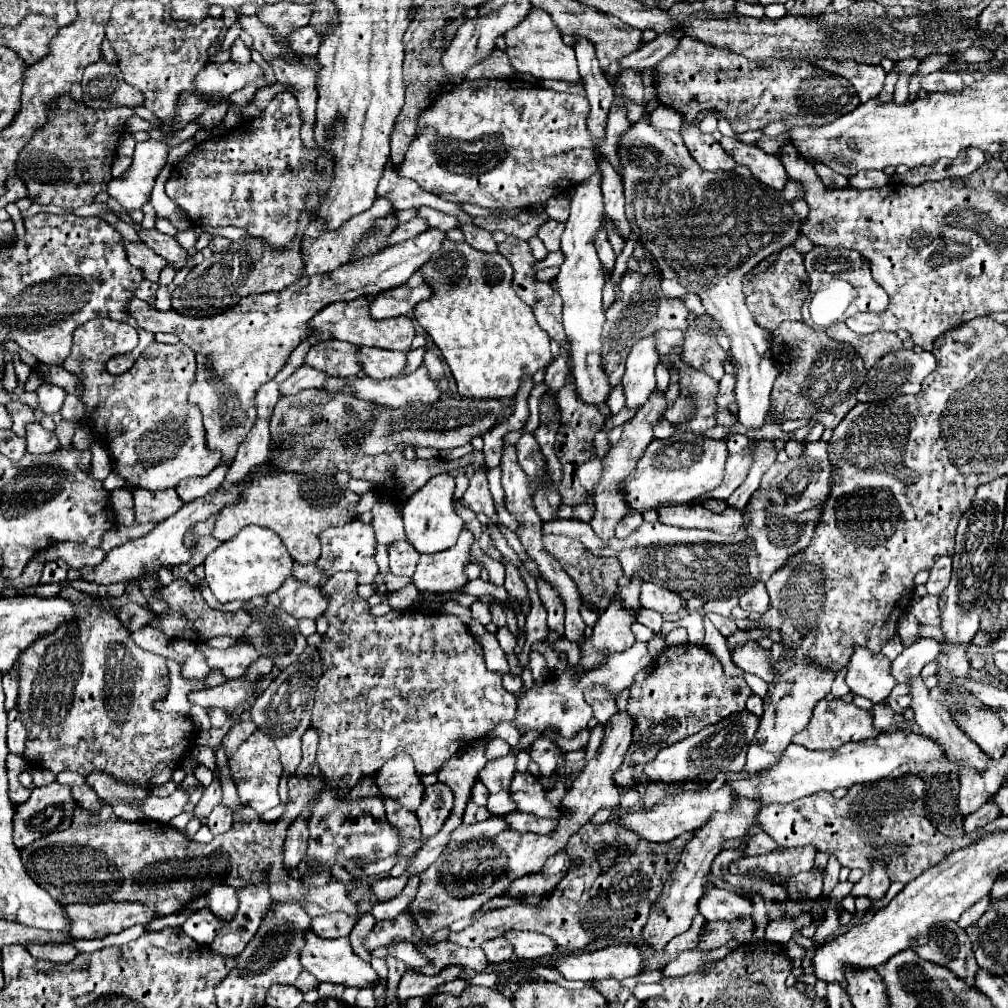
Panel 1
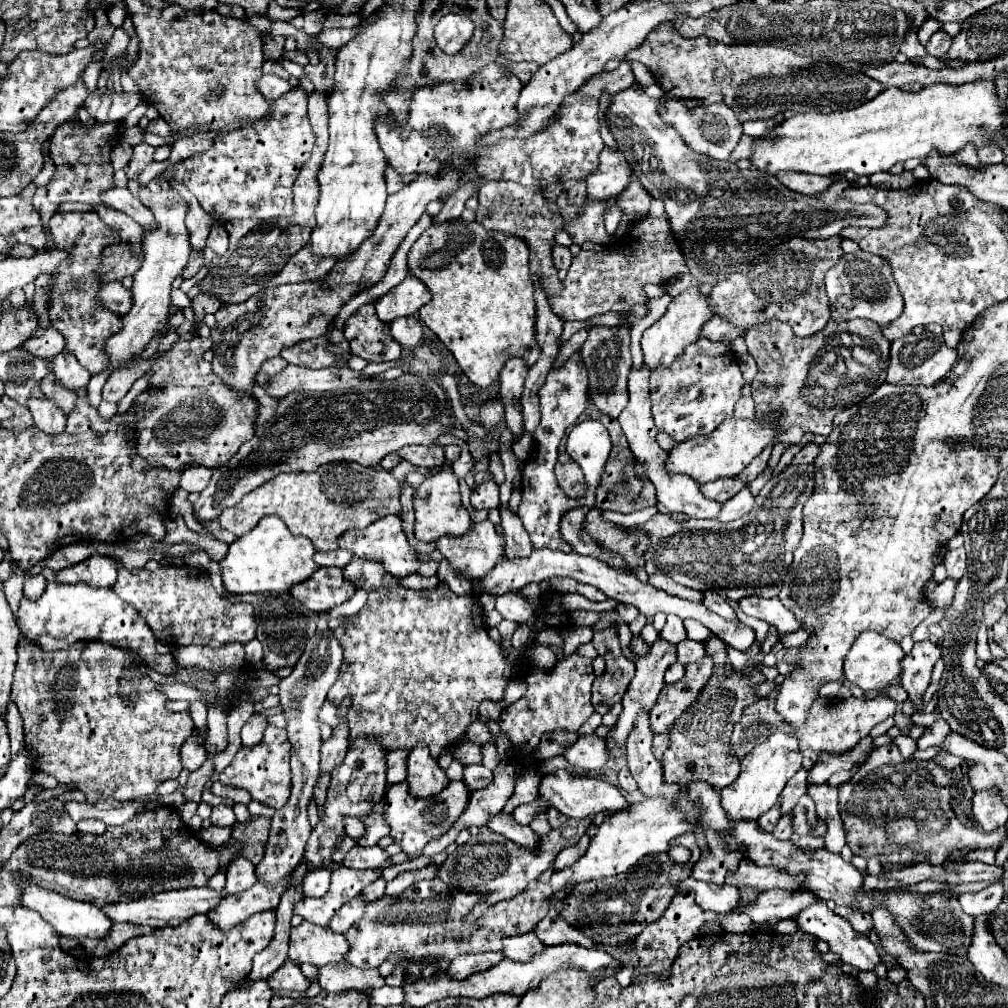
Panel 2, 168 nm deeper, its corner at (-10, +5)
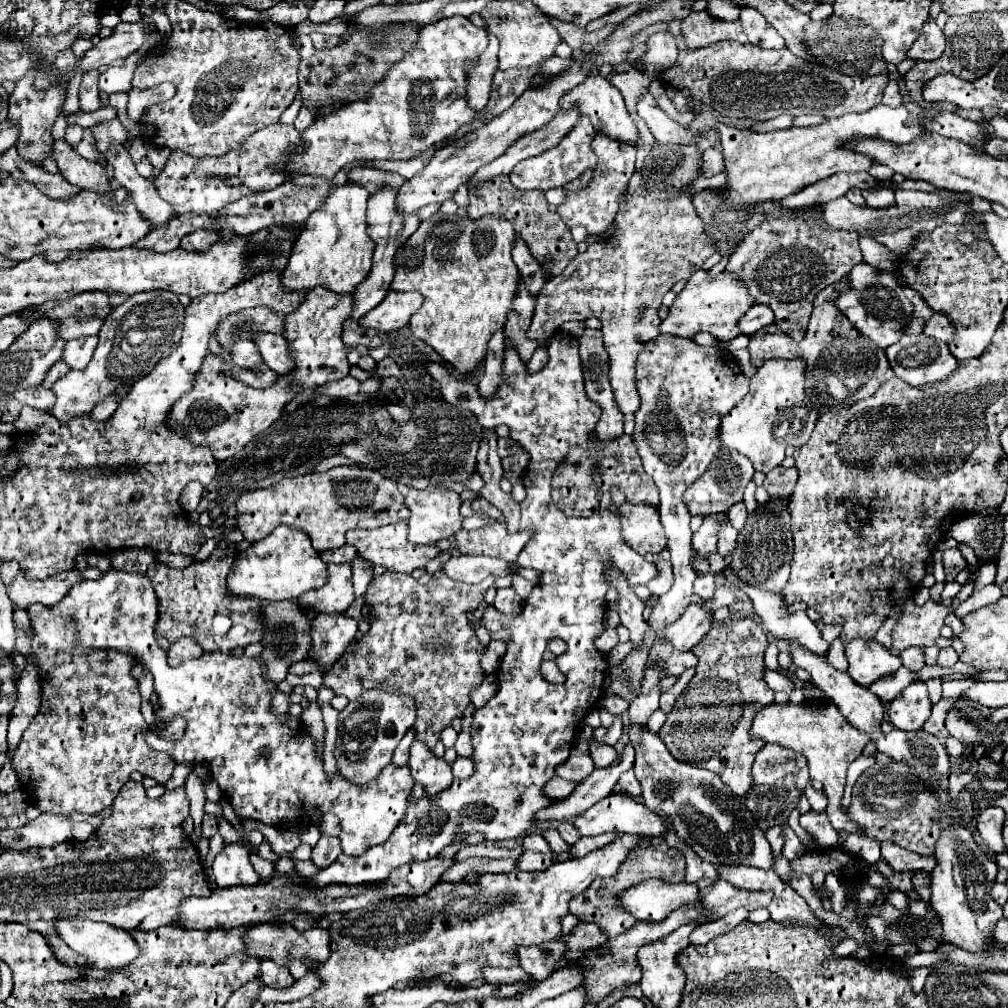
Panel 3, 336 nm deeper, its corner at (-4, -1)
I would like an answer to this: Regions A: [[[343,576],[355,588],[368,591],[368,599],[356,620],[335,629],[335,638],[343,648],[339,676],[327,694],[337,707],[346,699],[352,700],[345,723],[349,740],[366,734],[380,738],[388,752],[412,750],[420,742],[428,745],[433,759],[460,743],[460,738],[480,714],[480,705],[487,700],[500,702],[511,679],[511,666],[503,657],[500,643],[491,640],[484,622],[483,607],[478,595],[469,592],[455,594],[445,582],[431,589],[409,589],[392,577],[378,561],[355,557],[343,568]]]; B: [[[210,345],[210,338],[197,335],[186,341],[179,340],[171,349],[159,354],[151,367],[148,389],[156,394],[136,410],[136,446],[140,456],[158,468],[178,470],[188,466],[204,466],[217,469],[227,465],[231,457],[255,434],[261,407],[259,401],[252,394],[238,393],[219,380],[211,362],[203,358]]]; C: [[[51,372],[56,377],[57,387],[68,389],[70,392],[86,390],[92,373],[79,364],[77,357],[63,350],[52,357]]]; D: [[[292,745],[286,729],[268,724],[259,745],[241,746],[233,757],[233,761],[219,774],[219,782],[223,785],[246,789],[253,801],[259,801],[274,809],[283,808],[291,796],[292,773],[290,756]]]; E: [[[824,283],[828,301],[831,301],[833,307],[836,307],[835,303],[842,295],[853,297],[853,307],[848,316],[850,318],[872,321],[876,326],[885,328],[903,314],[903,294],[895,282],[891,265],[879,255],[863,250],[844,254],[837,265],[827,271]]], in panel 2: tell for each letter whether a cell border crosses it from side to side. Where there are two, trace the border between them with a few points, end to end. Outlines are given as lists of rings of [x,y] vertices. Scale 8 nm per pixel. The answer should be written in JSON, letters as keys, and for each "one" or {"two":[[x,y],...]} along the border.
{"A":"one","B":"one","C":"one","D":"one","E":"one"}

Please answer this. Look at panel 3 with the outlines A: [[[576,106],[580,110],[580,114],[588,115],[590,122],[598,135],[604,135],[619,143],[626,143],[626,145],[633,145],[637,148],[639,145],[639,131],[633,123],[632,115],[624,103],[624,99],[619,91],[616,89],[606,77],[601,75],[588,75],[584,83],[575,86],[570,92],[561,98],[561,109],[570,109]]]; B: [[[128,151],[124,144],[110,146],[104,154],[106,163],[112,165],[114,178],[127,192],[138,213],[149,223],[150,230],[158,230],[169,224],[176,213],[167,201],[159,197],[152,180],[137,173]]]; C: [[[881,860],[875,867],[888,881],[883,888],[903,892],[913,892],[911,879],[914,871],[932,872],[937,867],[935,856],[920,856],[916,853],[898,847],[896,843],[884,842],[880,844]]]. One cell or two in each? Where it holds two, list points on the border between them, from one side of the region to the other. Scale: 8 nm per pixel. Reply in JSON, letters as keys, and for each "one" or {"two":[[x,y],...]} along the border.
{"A":"one","B":"one","C":{"two":[[882,857],[897,872],[904,870],[911,870],[913,872]]}}

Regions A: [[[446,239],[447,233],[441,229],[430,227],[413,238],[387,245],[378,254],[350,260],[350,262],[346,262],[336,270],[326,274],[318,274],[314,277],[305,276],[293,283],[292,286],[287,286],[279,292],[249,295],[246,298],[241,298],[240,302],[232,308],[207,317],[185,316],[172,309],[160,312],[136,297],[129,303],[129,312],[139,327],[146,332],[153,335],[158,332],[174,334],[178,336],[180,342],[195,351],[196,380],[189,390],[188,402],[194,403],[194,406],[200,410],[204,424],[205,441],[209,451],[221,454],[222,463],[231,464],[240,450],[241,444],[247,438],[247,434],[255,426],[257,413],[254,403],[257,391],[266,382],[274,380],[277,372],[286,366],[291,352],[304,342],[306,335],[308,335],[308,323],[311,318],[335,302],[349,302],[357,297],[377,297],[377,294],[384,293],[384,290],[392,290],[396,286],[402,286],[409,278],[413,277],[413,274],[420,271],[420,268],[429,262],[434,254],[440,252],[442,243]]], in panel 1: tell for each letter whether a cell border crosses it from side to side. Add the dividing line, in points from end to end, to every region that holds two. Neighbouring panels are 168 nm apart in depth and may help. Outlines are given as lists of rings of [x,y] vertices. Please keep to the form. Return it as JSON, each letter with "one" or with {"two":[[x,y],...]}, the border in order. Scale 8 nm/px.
{"A":"one"}

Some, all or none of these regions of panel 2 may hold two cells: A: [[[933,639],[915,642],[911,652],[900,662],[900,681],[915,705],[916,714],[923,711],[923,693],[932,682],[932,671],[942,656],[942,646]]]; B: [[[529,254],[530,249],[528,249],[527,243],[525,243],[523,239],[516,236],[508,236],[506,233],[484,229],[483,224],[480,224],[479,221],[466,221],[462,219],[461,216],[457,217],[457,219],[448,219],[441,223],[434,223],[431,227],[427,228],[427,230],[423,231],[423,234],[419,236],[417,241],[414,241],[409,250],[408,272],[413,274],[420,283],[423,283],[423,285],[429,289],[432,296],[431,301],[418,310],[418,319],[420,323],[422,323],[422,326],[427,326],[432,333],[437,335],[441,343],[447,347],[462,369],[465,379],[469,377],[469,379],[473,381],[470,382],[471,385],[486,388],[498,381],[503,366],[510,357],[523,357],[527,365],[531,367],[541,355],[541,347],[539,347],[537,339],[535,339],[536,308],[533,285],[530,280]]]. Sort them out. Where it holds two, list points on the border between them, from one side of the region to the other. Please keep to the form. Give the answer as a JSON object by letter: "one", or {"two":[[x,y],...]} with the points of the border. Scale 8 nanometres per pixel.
{"A":"one","B":"one"}

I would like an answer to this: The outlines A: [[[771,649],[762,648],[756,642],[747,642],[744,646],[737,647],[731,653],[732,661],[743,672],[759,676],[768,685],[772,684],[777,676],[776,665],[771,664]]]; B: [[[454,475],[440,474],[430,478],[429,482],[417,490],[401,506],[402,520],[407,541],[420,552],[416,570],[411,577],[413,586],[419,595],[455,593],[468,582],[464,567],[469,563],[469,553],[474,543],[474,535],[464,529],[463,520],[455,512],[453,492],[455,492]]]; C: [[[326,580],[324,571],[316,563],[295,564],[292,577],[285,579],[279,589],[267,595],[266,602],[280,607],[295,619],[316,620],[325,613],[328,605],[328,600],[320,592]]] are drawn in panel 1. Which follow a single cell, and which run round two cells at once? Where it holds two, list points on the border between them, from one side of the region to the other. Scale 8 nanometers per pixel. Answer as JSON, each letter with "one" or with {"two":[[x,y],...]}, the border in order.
{"A":"one","B":{"two":[[463,528],[453,545],[439,552],[420,554]]},"C":{"two":[[292,577],[306,582],[319,587]]}}

